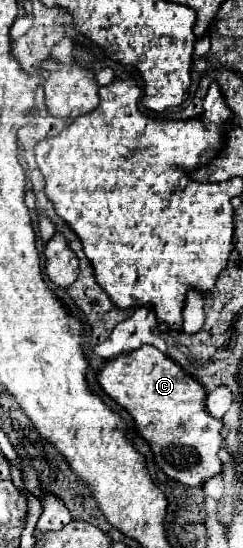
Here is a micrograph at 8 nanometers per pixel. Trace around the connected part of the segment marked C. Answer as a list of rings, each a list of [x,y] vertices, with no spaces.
[[[141,346],[135,352],[113,358],[99,372],[99,384],[111,398],[129,410],[139,434],[151,444],[155,462],[169,478],[201,488],[209,478],[221,474],[217,452],[223,446],[223,422],[205,410],[207,392],[201,382],[165,352],[155,346]]]

